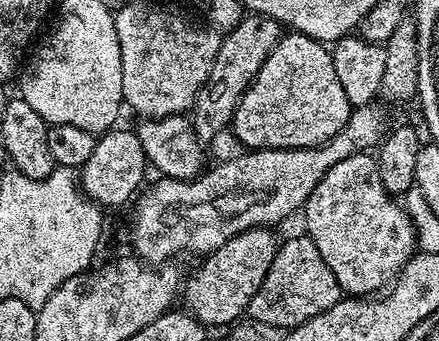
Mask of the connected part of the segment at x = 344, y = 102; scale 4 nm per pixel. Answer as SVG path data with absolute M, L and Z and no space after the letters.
M293 37L276 51L242 100L244 127L265 148L318 147L337 137L351 117L354 101L342 89L327 46Z

